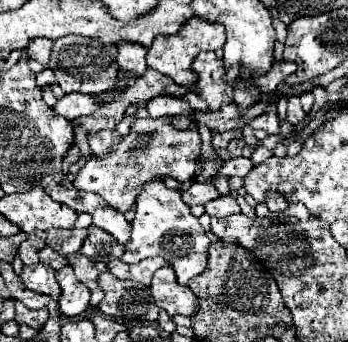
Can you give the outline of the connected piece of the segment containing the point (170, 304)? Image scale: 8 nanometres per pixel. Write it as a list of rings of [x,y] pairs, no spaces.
[[[172,266],[160,268],[154,274],[150,290],[152,290],[154,302],[170,316],[176,316],[176,314],[192,316],[198,310],[196,294],[188,286],[180,286],[176,282],[176,274]]]

